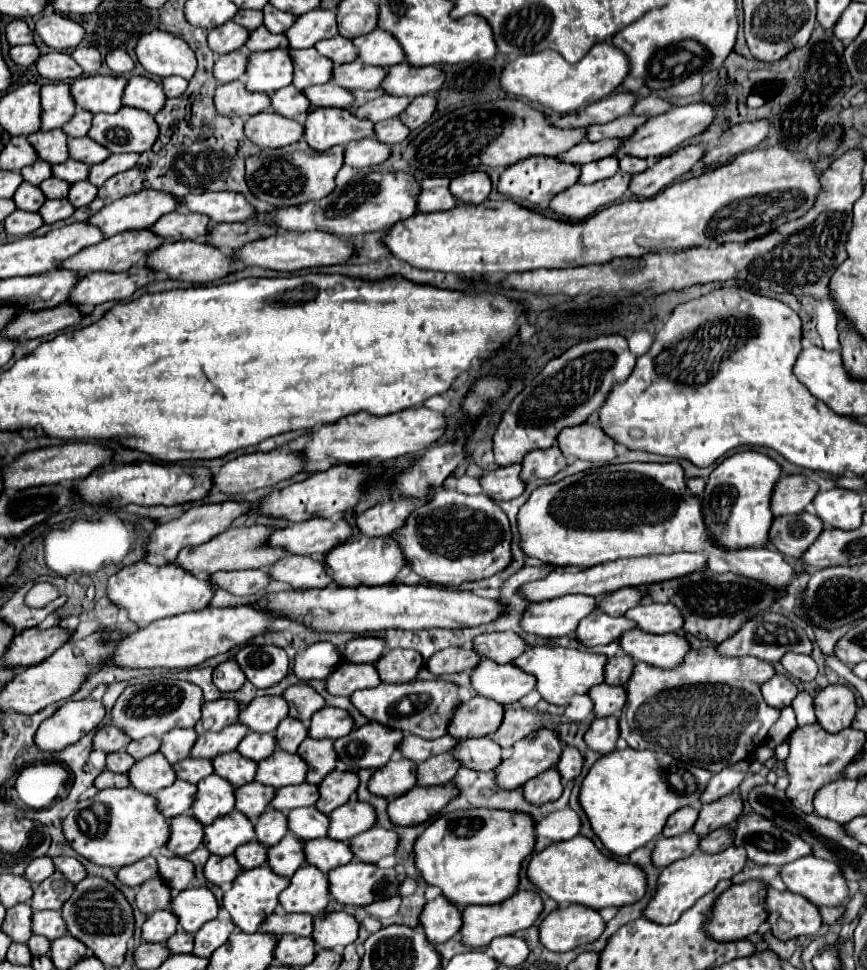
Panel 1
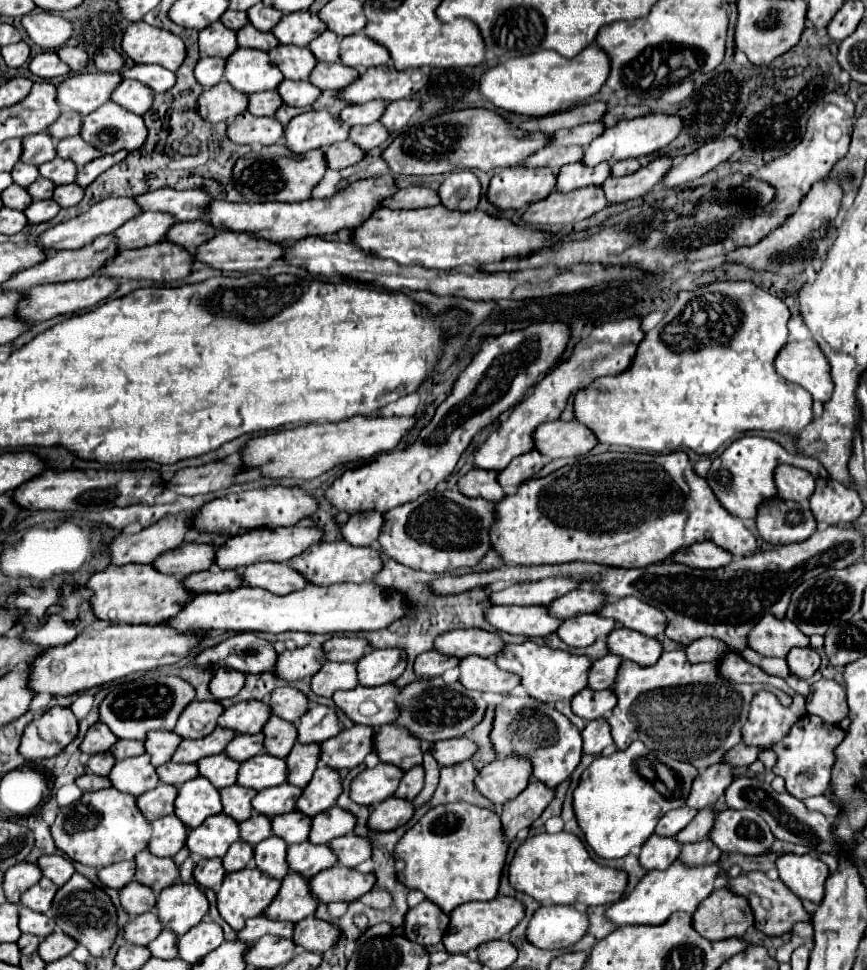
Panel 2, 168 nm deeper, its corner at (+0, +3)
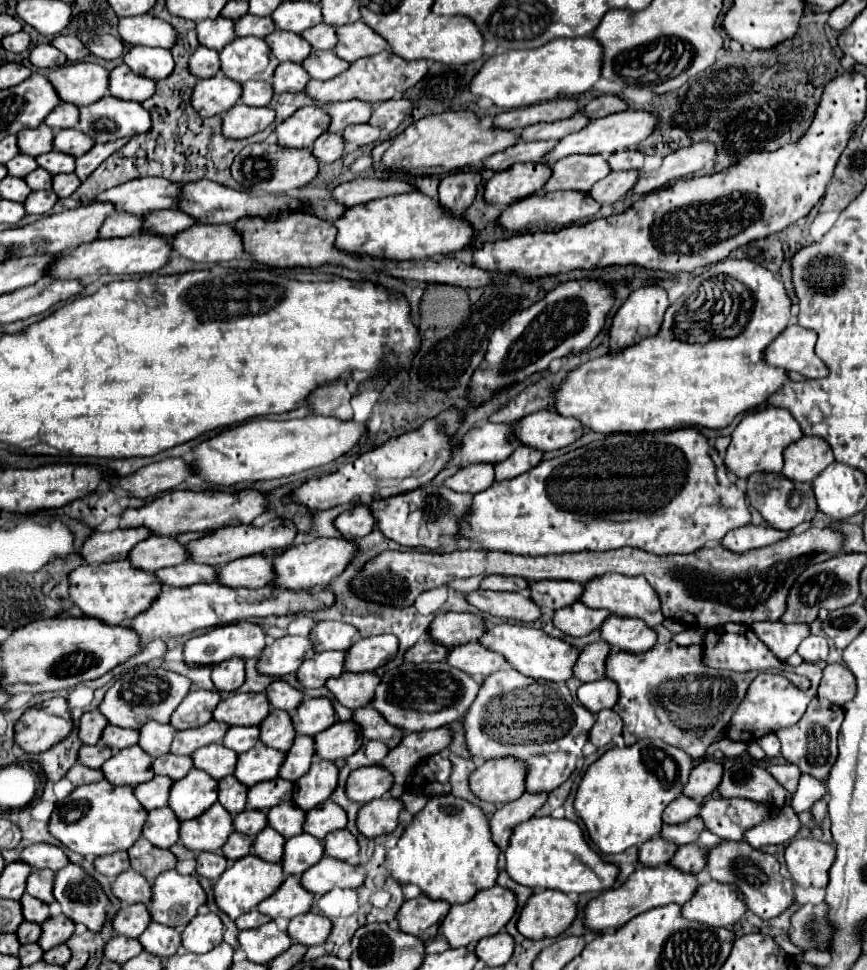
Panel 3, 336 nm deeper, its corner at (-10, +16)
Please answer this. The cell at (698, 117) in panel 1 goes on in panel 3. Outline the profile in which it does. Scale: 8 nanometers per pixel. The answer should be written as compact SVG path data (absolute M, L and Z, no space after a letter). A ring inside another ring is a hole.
M624 110L624 112L618 112L618 114L610 114L610 116L604 116L604 118L598 118L598 120L590 120L586 124L586 128L582 128L580 132L572 132L570 136L562 138L548 154L546 154L546 160L544 164L552 164L564 156L570 156L570 154L612 154L616 152L618 148L626 148L626 146L634 146L634 144L640 144L646 136L650 136L654 132L654 128L658 126L658 118L654 114L648 114L648 112L638 112L638 110Z

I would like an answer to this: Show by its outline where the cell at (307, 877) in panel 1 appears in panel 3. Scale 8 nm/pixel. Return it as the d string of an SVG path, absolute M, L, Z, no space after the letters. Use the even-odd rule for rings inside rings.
M288 876L284 884L266 902L258 904L258 912L262 912L264 916L272 920L276 918L292 920L294 916L310 912L312 898L314 896L300 886L298 876Z

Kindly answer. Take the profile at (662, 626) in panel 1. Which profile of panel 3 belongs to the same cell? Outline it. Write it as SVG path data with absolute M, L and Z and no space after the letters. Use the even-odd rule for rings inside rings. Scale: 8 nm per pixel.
M606 574L606 576L598 576L594 580L588 580L588 584L582 590L580 602L584 602L590 608L604 608L604 610L608 610L610 614L616 614L616 616L640 618L650 628L662 624L662 620L664 620L656 592L654 592L654 588L650 588L650 584L646 584L646 580L642 580L642 576L626 578L622 574Z

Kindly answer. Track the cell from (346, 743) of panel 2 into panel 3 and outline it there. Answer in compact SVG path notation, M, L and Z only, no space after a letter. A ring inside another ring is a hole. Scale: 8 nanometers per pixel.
M336 722L324 732L320 732L314 738L314 742L316 742L318 758L336 762L352 756L364 744L364 738L360 734L360 728L354 722Z

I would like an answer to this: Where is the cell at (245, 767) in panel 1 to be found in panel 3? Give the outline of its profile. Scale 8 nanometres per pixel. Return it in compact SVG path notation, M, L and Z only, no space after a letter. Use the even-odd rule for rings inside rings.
M208 744L206 748L198 748L198 752L194 752L192 762L194 768L208 772L214 780L220 780L222 776L228 776L234 772L238 754L224 748L222 744Z

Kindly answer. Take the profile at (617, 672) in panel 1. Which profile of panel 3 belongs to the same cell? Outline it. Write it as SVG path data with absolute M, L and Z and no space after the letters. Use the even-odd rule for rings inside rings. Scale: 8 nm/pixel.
M604 642L586 644L580 650L578 660L574 664L574 678L578 678L580 682L594 682L604 678L608 652L610 652L610 646Z

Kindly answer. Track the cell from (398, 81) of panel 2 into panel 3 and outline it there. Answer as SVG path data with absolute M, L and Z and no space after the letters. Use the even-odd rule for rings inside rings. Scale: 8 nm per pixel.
M380 52L374 54L370 58L362 58L356 60L346 72L342 72L342 76L336 76L332 80L310 80L310 84L306 84L304 94L310 96L312 100L318 102L348 102L348 100L362 100L368 104L380 104L392 98L402 96L402 92L406 92L408 88L412 88L424 74L428 72L428 64L426 60L402 60L398 56L394 56L392 52Z

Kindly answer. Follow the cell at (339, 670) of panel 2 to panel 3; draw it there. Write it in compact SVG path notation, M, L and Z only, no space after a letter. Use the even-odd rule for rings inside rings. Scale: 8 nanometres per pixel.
M320 652L302 662L296 678L304 688L320 688L328 678L336 678L344 672L344 652Z

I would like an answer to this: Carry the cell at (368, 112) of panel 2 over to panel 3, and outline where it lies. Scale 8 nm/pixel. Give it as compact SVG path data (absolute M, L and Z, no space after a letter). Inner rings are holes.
M350 100L350 102L328 104L324 110L330 116L330 130L328 132L342 134L344 128L350 124L368 122L370 114L372 114L372 104L360 102L360 100Z

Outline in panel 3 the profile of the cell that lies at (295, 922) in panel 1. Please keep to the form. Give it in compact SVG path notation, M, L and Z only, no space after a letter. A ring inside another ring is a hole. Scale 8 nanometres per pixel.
M258 910L246 912L246 914L242 914L242 916L236 920L238 930L250 930L250 928L258 928L260 924L262 924L262 914L260 914Z

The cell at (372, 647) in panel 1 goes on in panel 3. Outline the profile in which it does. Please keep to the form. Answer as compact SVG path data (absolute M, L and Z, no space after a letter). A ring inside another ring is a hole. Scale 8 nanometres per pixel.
M318 622L310 632L310 640L314 640L314 650L348 650L352 646L358 630L344 622Z

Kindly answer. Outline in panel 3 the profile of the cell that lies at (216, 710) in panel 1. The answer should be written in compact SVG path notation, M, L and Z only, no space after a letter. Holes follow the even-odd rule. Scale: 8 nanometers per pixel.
M190 690L188 696L182 700L182 704L174 710L174 716L170 718L170 724L176 730L198 728L198 726L212 720L212 710L218 702L220 702L218 692Z

